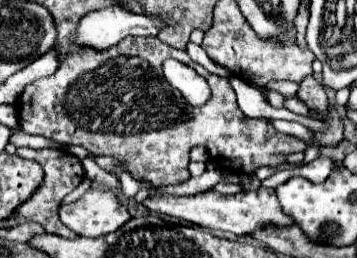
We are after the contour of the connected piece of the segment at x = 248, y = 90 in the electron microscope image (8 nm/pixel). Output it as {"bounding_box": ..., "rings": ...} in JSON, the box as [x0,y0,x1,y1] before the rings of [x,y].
{"bounding_box":[228,75,322,129],"rings":[[[230,75],[228,77],[232,89],[236,91],[238,95],[238,105],[240,109],[248,115],[248,117],[266,117],[266,119],[288,119],[288,121],[298,121],[306,127],[312,127],[312,129],[320,129],[322,123],[320,121],[312,121],[312,119],[306,119],[306,117],[298,117],[294,113],[290,113],[288,109],[274,109],[266,103],[266,99],[262,97],[262,91],[246,81],[242,81],[240,77],[234,77]]]}

